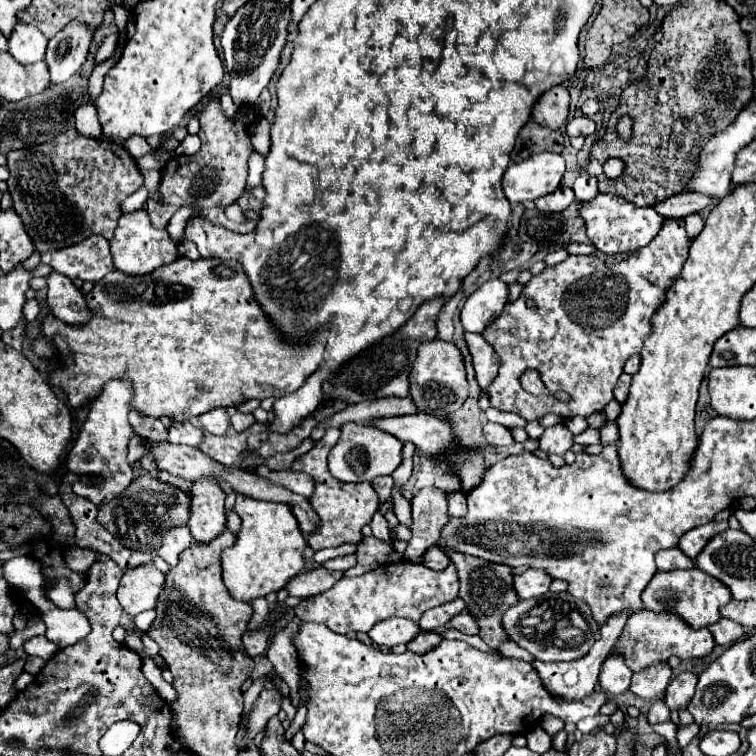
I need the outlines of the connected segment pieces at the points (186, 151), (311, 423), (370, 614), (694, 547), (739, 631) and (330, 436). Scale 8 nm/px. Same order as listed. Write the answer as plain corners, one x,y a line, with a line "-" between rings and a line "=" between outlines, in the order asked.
186,135
186,139
176,147
176,155
190,155
200,149
200,137
198,135
=
310,417
308,421
304,421
304,425
296,427
294,433
288,433
288,435
272,433
272,435
268,437
268,441
264,441
264,443
260,445
260,449
256,451
256,455
258,455
262,461
266,461
268,457
272,457
272,455
276,455
276,453
284,453
284,451
296,449
306,437
310,437
310,431
316,427
316,423
318,423
318,421
316,421
314,417
=
398,561
392,565
382,565
360,577
350,579
342,577
332,589
316,597
310,597
294,611
298,619
322,623
336,633
350,633
350,631
368,633
378,621
390,617
406,617
418,623
424,611
444,605
456,597
458,597
458,577
452,563
442,571
432,571
420,563
=
712,521
712,523
708,523
708,525
700,525
700,527
684,533
684,537
680,539
680,545
678,545
678,547
680,547
690,559
696,559
698,553
704,549
704,545
708,545
708,541
710,541
714,535
718,535
718,533
722,533
722,531
726,531
728,528
728,523
716,523
716,521
=
720,619
718,623
710,625
708,629
710,629
710,633
714,635
714,641
716,641
718,645
730,647
730,645
734,645
736,641
744,639
744,627
740,627
738,623
734,623
734,621
730,621
730,619
=
334,427
326,429
324,437
318,439
316,445
306,455
298,457
292,465
294,471
306,471
316,481
316,489
314,489
314,495
312,495
310,503
312,503
314,511
320,515
320,529
314,535
308,537
308,545
314,551
320,551
320,549
326,549
326,547
338,547
342,543
358,543
362,539
360,529
372,521
372,515
378,511
378,505
380,505
378,493
374,491
374,487
368,481
340,483
328,473
326,455
338,443
338,437
340,437
338,429
334,429

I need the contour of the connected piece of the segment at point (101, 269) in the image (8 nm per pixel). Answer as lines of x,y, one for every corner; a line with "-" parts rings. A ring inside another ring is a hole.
92,235
76,245
70,245
68,249
42,253
42,263
50,265
54,271
60,271
70,279
92,283
114,271
110,243
100,235

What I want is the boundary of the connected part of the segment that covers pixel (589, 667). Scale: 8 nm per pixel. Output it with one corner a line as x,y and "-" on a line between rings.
620,611
618,615
610,615
608,621
602,623
602,627
600,627
600,633
602,633
600,641
596,641
594,647
590,649
588,657
584,657
584,659
580,659
580,661
572,661
572,663
552,663
552,665
546,665
546,663
542,663
542,661
534,661
534,669
538,671
538,675
540,675
542,683
544,683
544,687
548,689
548,693
550,693
552,697
558,697
560,703
562,703
562,701
566,701
566,703
570,703
570,701
580,701
582,697
590,695
590,693
596,689
596,685
598,685
600,667
602,667
604,659
608,657
608,653
612,651
614,643
618,641
626,619
628,619
628,613
626,613
626,611

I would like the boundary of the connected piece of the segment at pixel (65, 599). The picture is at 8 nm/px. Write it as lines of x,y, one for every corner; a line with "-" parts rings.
58,577
58,579
56,579
56,585
48,591
46,597
48,597
56,607
62,607
62,609
72,609
72,607
74,607
74,601
72,601
74,591
72,591
72,587
70,587
68,577

